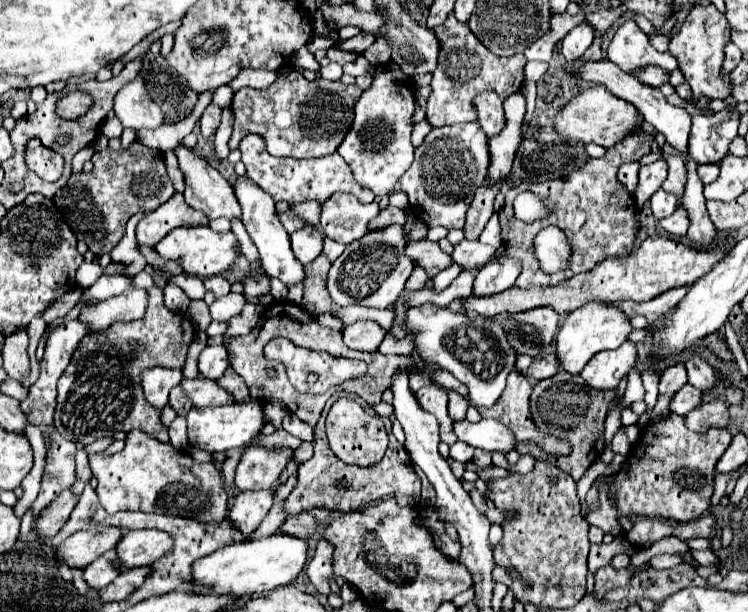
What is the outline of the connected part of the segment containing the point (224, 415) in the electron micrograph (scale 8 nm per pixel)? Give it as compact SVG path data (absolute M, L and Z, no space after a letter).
M248 399L244 403L232 403L232 405L220 405L220 407L206 407L198 409L192 407L192 411L186 415L188 421L188 441L190 445L196 445L198 449L204 449L208 453L216 451L228 451L228 449L240 449L248 445L264 427L264 407L258 399Z

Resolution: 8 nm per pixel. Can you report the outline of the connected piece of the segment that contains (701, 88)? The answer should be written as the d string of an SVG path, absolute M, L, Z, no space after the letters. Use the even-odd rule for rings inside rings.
M712 3L710 5L696 5L688 17L684 19L680 31L670 39L668 51L678 59L678 67L684 73L688 85L692 87L694 97L712 97L712 99L726 99L732 93L730 73L722 73L724 63L724 47L730 43L730 25Z

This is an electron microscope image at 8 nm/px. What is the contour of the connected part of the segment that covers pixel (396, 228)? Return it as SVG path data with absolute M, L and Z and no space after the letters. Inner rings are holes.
M388 225L384 229L368 231L362 239L346 245L344 253L332 263L328 273L328 291L336 305L362 305L386 309L404 289L406 279L412 273L412 259L406 255L406 235L402 225Z

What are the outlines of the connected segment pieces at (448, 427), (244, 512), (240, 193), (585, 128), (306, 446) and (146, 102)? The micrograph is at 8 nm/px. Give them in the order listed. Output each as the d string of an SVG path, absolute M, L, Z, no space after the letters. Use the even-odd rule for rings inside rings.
M430 383L426 387L422 387L418 393L418 399L422 403L422 407L426 411L430 411L432 415L436 415L438 423L440 423L440 439L448 445L456 443L456 435L452 435L452 419L448 415L448 393L436 385L436 383Z
M274 489L264 491L240 491L230 507L230 519L244 531L244 535L252 533L260 521L266 517L274 503Z
M236 181L234 183L234 193L236 193L236 199L242 207L242 223L248 231L248 235L252 237L254 245L258 247L258 253L260 253L260 259L262 259L262 265L264 265L266 273L270 277L280 279L288 287L304 283L306 281L304 265L294 257L294 251L292 251L292 245L290 245L290 235L286 233L284 225L276 219L274 199L266 191L262 191L260 187L256 187L256 183L252 183L252 181Z
M594 85L574 97L556 117L554 125L560 135L568 141L582 141L582 143L596 143L602 147L614 147L628 135L636 133L644 119L636 111L636 107L624 99L612 95L604 85Z
M302 441L302 445L298 449L294 449L294 463L302 465L304 461L308 461L308 457L312 457L312 453L314 453L314 445Z
M140 77L118 91L114 99L114 113L124 127L156 129L164 123L160 107L146 93L144 81Z

